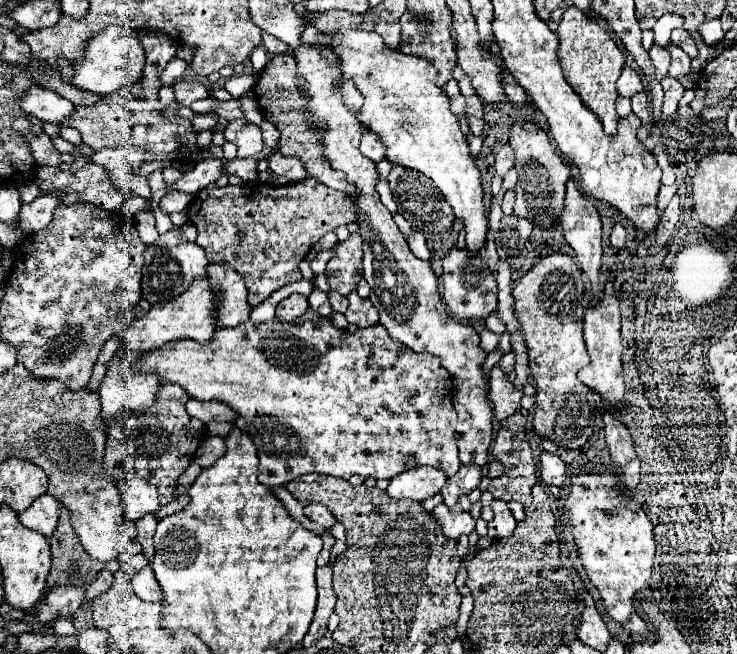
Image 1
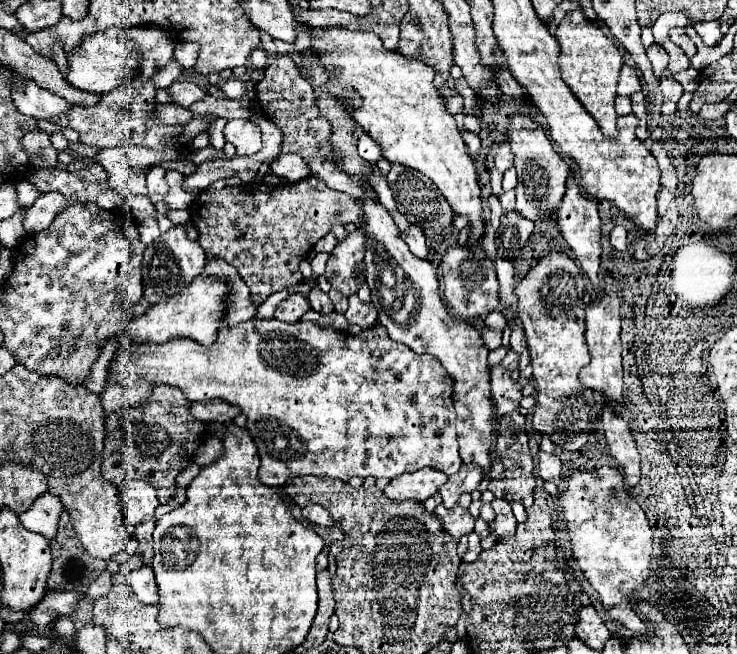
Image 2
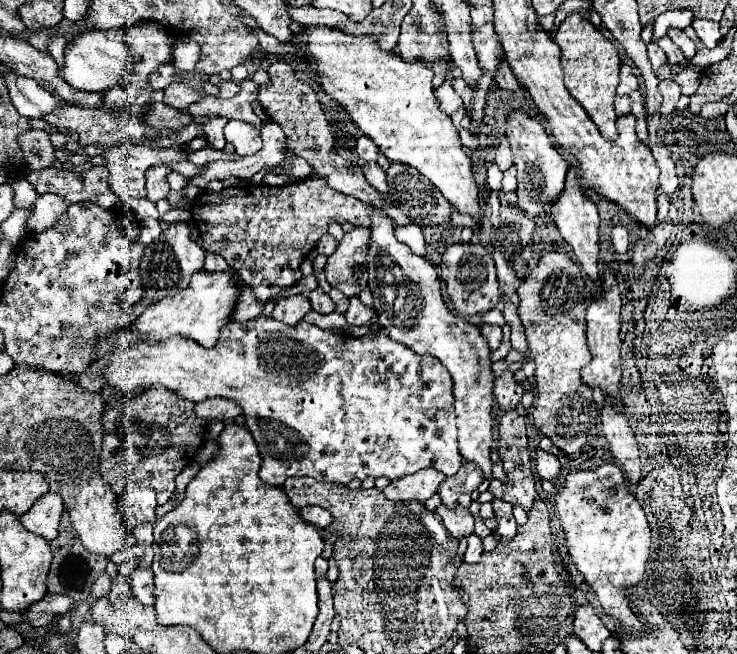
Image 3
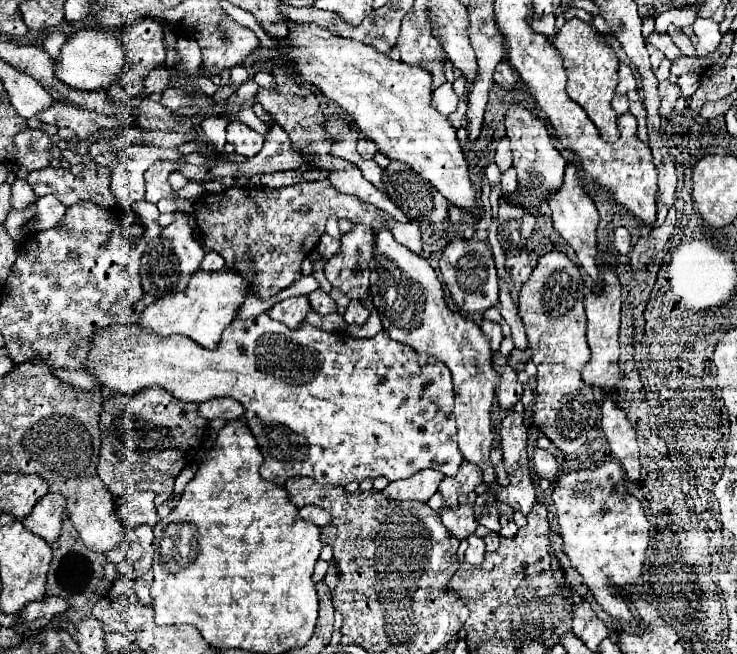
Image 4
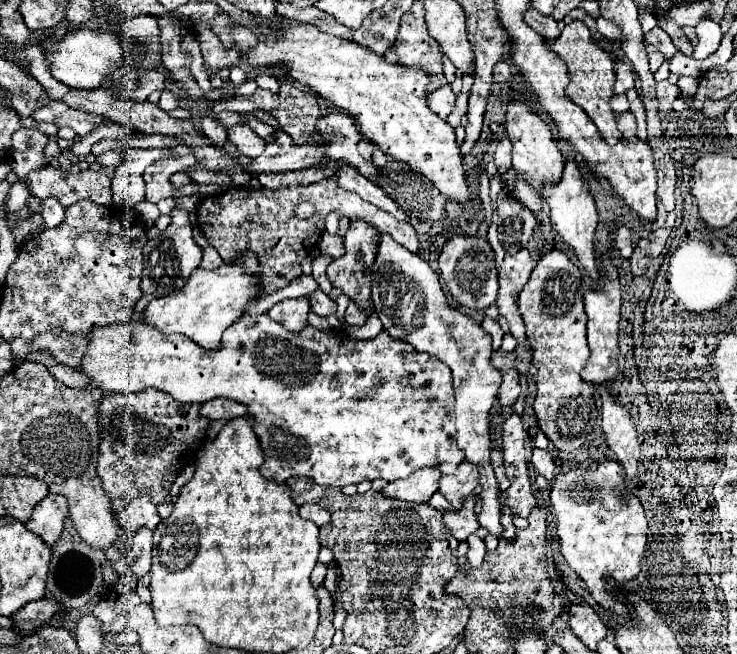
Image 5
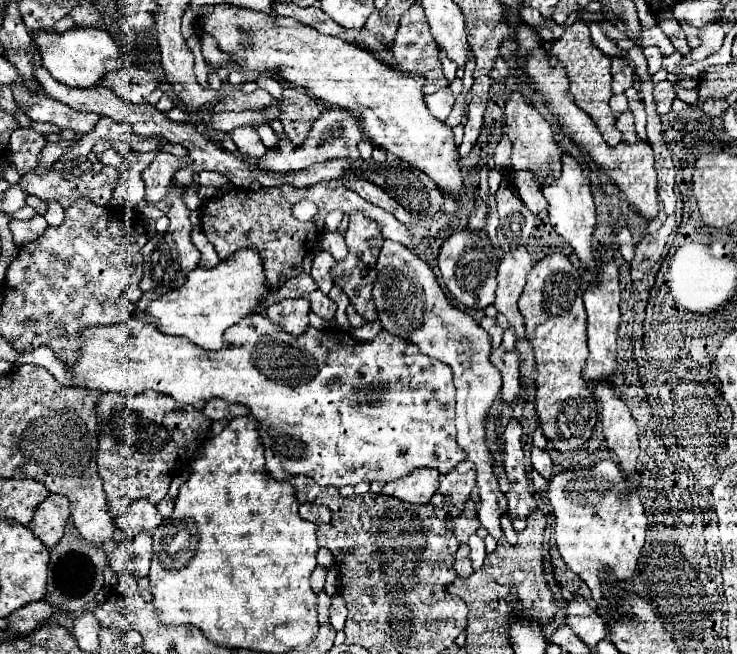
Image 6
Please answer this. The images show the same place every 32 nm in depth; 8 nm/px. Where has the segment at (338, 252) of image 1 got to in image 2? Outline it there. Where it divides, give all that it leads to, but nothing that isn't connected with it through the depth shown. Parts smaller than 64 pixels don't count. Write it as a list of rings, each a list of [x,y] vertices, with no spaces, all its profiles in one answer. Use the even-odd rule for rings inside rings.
[[[362,228],[350,232],[330,254],[326,264],[326,278],[332,288],[350,296],[356,294],[364,282],[364,250],[366,236]]]

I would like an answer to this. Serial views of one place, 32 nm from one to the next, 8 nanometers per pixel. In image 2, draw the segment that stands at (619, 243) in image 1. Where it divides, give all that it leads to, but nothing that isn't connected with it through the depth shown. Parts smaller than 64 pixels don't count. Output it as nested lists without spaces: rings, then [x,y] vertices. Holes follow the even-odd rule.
[[[616,226],[616,228],[612,230],[612,234],[610,234],[612,246],[614,246],[616,250],[626,250],[626,242],[628,242],[626,236],[628,236],[626,228],[624,228],[624,226]]]

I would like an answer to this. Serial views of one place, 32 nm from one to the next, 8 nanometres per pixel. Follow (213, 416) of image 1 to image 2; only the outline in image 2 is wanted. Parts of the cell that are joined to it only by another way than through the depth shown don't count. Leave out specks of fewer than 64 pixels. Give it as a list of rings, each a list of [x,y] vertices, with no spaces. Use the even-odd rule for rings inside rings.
[[[220,398],[194,402],[190,412],[202,422],[233,422],[234,418],[240,414],[236,406],[230,406],[226,400],[220,400]]]

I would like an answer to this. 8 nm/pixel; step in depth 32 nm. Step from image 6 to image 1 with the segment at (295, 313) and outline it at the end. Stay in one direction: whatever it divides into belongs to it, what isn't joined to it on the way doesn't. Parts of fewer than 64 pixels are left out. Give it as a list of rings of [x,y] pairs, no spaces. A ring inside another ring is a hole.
[[[292,294],[284,298],[276,308],[276,318],[282,322],[294,322],[308,310],[308,300],[302,294]]]

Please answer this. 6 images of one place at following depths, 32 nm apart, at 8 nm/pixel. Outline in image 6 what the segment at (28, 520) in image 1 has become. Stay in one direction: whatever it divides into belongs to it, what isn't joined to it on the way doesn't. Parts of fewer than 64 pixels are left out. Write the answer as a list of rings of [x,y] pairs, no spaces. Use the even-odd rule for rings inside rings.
[[[50,494],[34,512],[34,520],[28,526],[32,534],[48,548],[56,546],[64,534],[66,520],[70,518],[68,498],[60,494]]]

